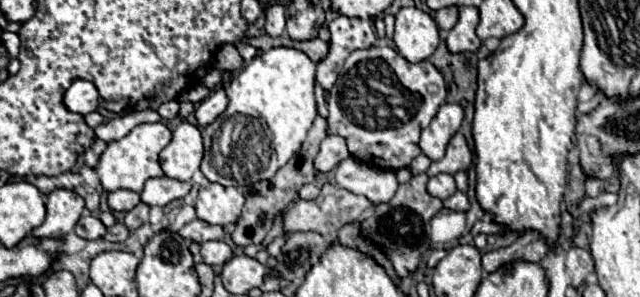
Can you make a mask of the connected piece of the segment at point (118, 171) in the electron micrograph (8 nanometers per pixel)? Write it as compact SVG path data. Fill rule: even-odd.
M141 123L133 127L123 139L113 141L107 145L107 149L101 153L97 163L97 173L101 179L101 185L105 191L117 191L117 189L129 189L129 191L141 191L145 181L151 177L161 177L161 165L159 165L159 151L169 143L171 131L165 123Z

